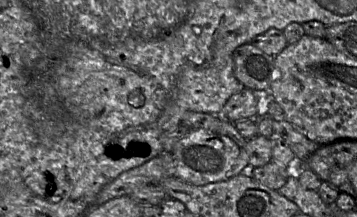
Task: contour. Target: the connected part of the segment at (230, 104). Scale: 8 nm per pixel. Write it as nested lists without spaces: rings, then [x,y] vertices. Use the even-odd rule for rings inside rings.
[[[241,88],[232,94],[221,110],[221,115],[230,122],[242,119],[254,118],[257,115],[257,100],[260,103],[267,102],[270,95],[269,90],[250,90]]]

